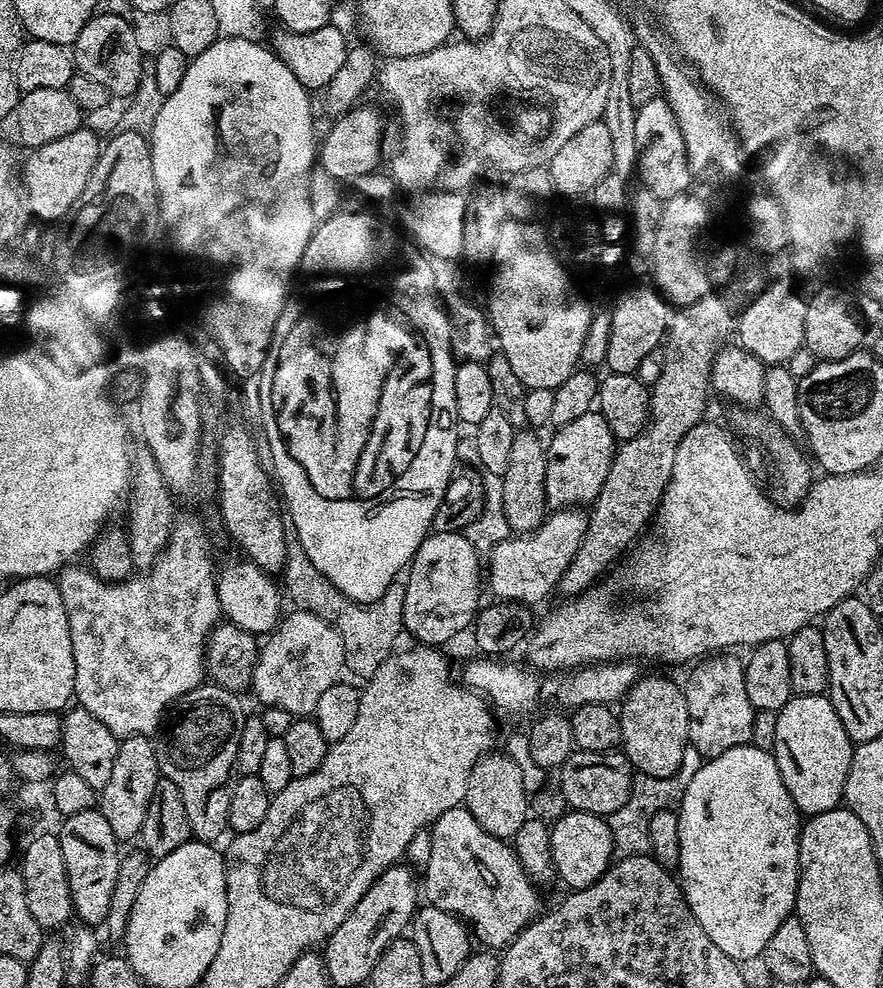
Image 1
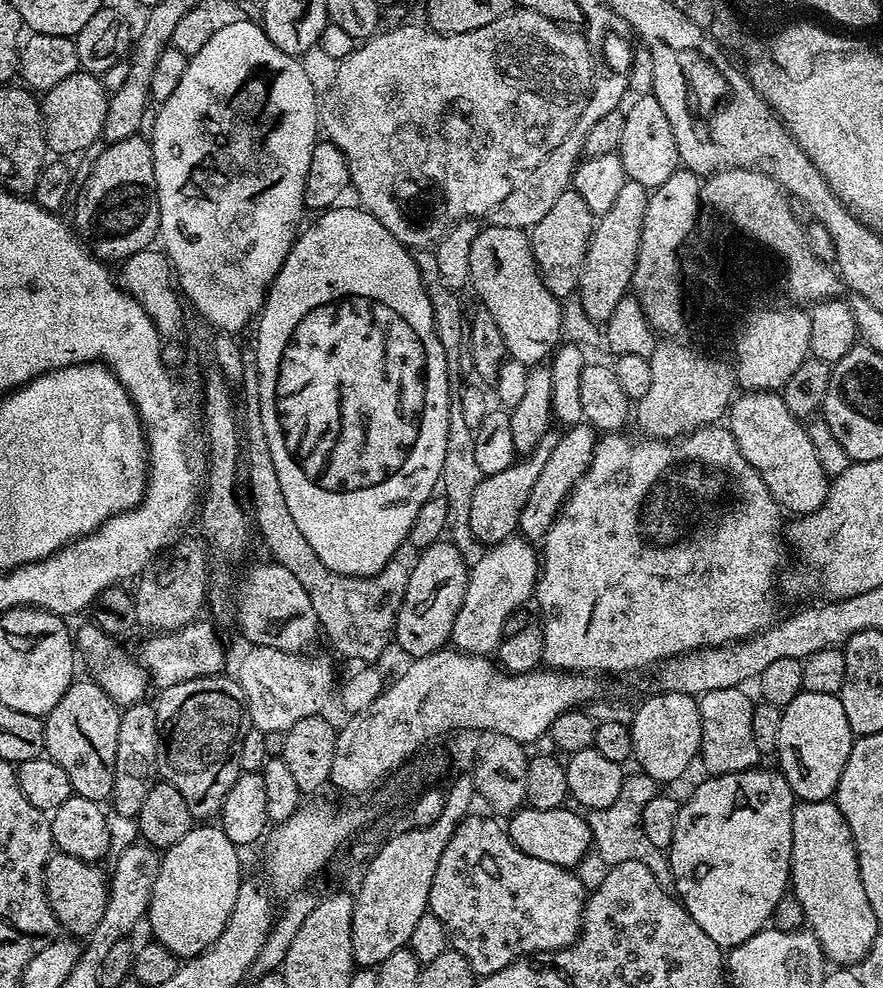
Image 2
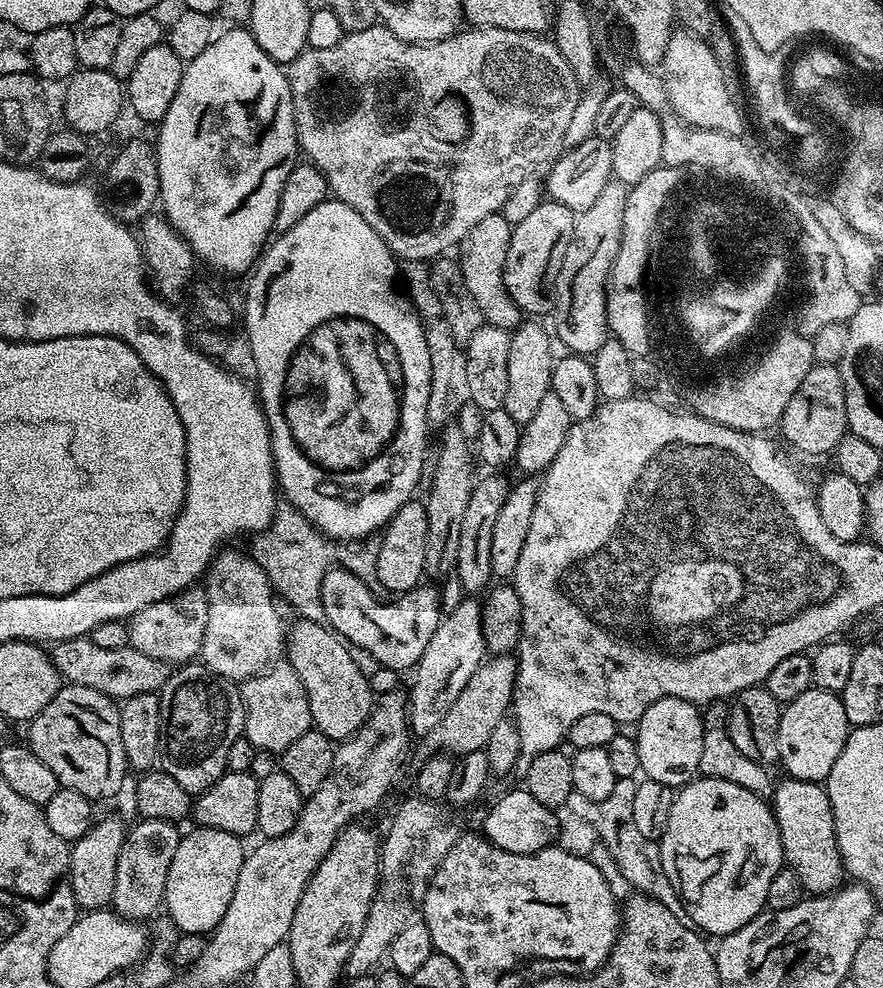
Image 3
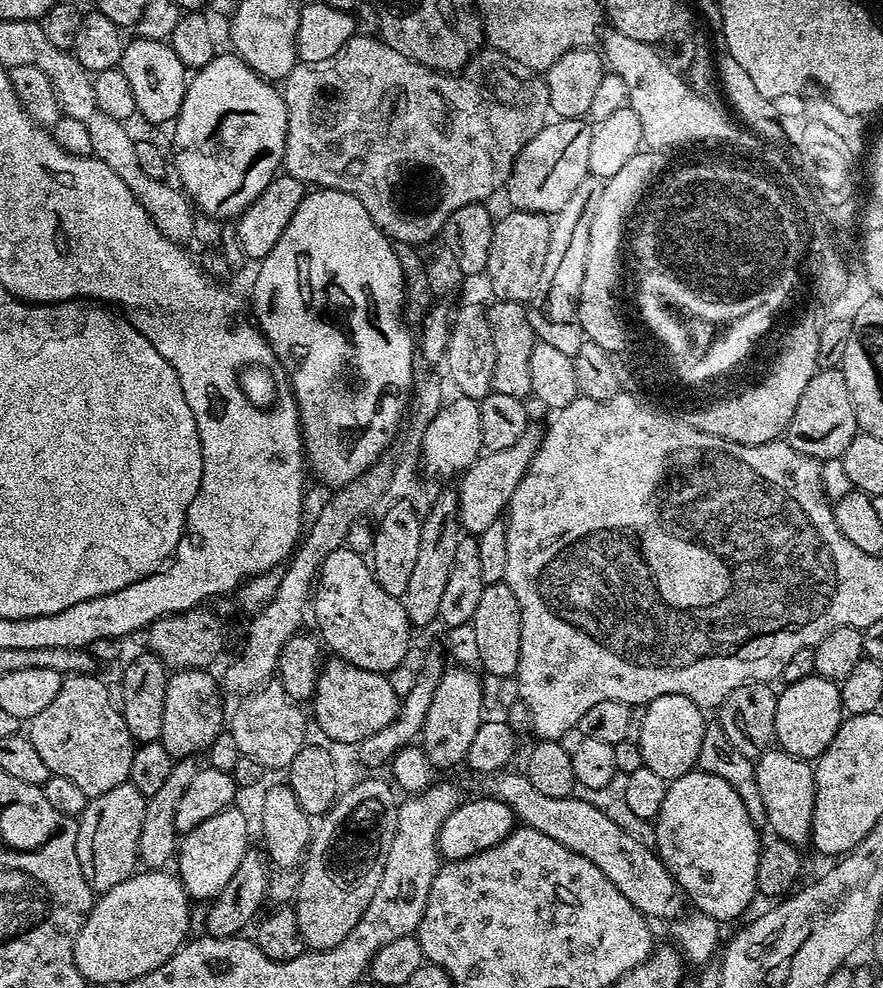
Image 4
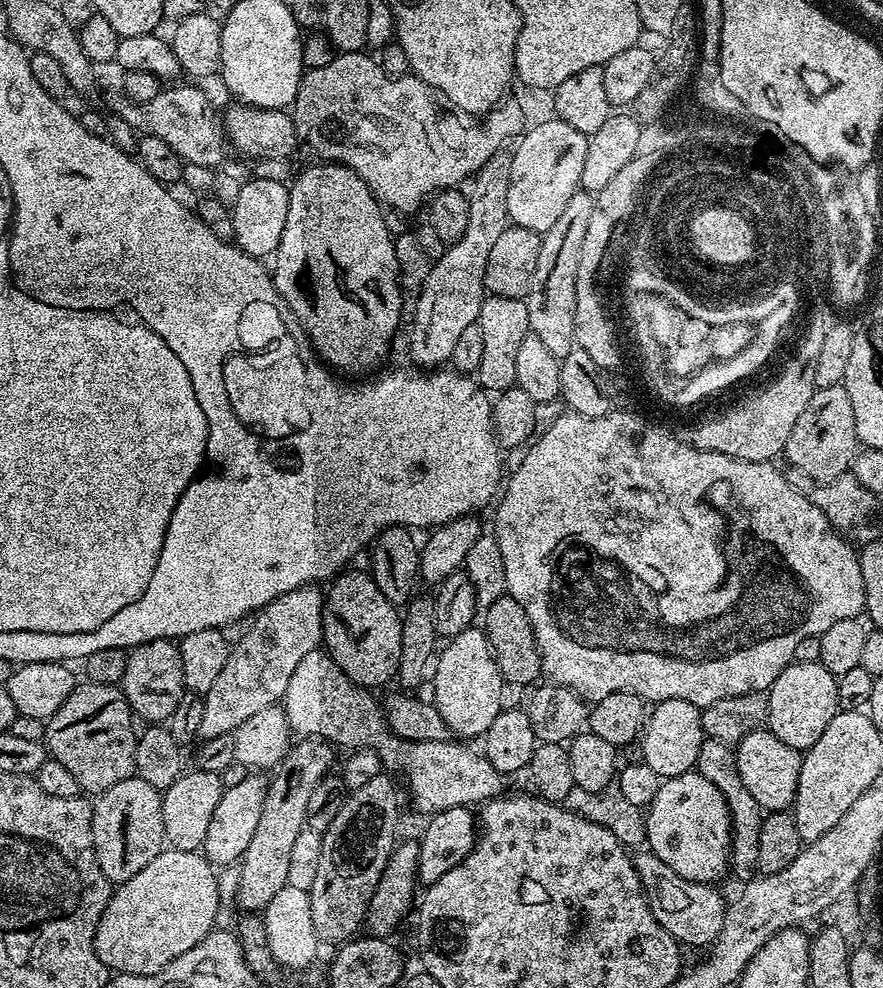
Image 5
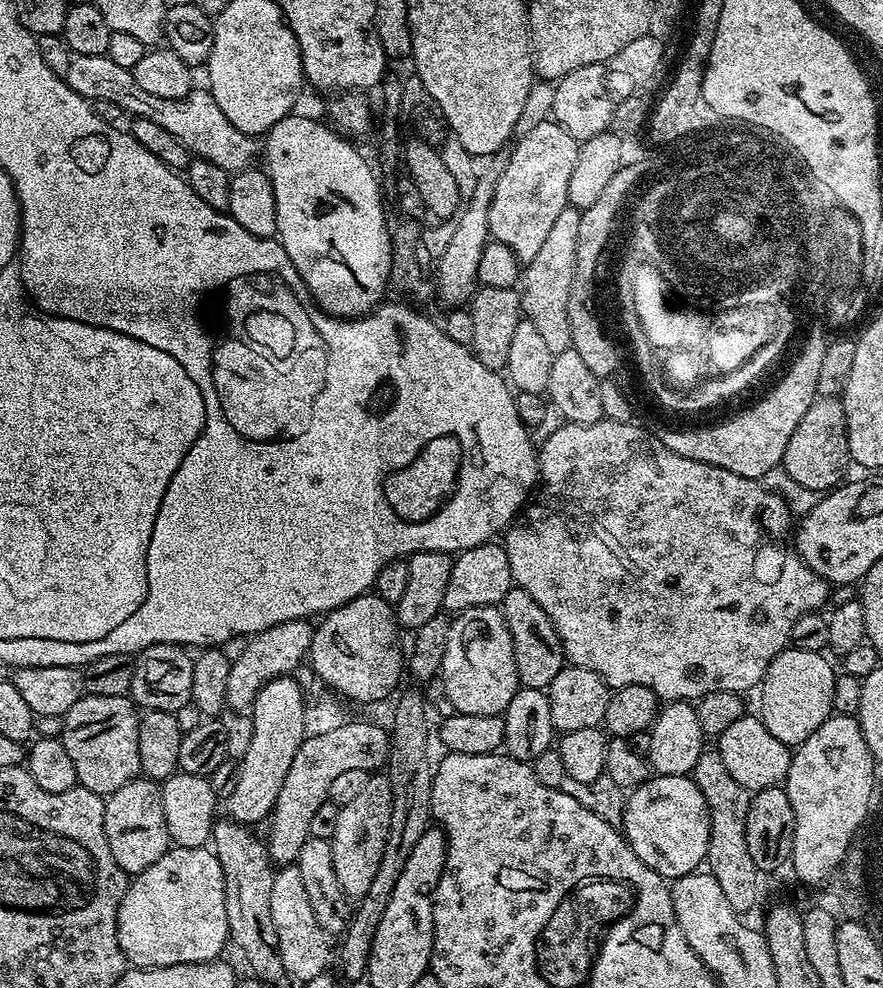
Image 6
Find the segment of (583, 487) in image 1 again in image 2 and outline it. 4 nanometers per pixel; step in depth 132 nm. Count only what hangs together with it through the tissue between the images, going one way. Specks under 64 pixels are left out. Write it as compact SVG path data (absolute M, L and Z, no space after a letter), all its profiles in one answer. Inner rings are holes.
M587 422L573 424L561 435L554 454L550 454L550 462L546 462L542 474L538 474L538 482L534 482L534 490L530 490L530 498L526 498L526 506L522 506L518 532L523 539L529 542L543 541L545 534L554 526L556 515L564 507L569 492L594 458L597 439L596 429Z

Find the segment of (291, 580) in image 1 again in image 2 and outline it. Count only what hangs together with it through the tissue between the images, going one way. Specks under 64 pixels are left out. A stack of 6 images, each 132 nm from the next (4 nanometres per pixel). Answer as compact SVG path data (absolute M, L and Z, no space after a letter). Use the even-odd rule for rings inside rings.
M248 346L243 349L244 361L242 362L242 380L238 385L238 424L242 429L242 452L246 457L246 468L248 464L248 484L252 487L252 508L254 513L254 528L264 539L264 544L268 547L268 552L275 563L286 566L286 570L290 570L290 574L294 574L294 578L298 578L298 583L306 589L306 594L310 594L310 602L314 605L314 614L318 618L323 635L328 635L328 640L345 656L348 660L360 660L356 662L376 662L376 659L387 650L388 644L393 643L394 633L396 630L396 619L398 618L398 610L402 606L402 598L406 598L406 586L408 585L408 573L410 571L409 565L406 563L399 564L399 559L393 558L389 564L384 567L378 574L373 576L347 576L346 574L338 574L334 570L330 570L322 562L322 558L318 558L318 554L314 554L314 546L310 546L310 542L306 542L306 537L302 535L302 530L298 530L298 526L294 523L294 517L290 515L290 509L286 506L286 498L282 494L282 485L278 483L278 470L274 470L274 458L270 458L270 445L266 443L266 430L262 430L262 402L260 401L260 383L258 382L258 366L256 365L256 350L255 347Z

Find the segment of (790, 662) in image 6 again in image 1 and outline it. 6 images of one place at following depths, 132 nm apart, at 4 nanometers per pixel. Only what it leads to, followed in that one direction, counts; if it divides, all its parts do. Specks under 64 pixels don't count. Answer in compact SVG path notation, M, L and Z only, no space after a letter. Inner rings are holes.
M793 695L792 699L786 702L786 706L782 706L782 710L776 713L774 746L771 753L776 757L782 782L786 782L786 790L790 790L790 798L794 798L797 808L805 817L817 816L826 810L841 807L853 747L854 741L846 734L846 726L842 726L842 718L838 718L832 701L827 695Z

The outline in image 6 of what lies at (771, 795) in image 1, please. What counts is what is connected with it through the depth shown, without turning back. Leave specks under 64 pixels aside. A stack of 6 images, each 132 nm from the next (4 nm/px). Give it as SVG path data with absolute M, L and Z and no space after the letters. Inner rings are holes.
M653 775L645 784L627 793L622 831L634 854L638 854L638 858L642 858L642 862L646 862L650 870L654 870L669 881L677 880L680 876L697 871L705 863L710 842L710 818L706 798L702 798L702 790L698 790L691 775Z

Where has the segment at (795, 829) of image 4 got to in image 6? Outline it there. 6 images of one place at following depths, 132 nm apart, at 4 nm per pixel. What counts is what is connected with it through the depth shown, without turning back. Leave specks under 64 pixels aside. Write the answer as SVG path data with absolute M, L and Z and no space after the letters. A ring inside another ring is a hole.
M745 714L738 718L738 722L733 722L726 730L722 730L718 744L718 751L726 770L730 770L734 782L738 782L738 786L745 788L748 793L755 794L767 788L775 788L787 781L793 749L778 742L778 738L774 738L774 734L766 730L759 715Z

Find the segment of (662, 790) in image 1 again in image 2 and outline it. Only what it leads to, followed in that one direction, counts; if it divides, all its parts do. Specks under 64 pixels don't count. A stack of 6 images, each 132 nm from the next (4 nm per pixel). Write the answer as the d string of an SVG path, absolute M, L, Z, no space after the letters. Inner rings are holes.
M643 774L635 775L625 775L622 790L618 793L618 798L610 802L610 806L593 808L587 813L594 852L597 852L608 866L631 860L642 862L642 866L649 868L650 874L654 874L660 884L668 886L673 883L673 878L665 849L653 846L650 838L646 838L646 830L642 830L642 810L646 810L650 798L658 795L658 781Z

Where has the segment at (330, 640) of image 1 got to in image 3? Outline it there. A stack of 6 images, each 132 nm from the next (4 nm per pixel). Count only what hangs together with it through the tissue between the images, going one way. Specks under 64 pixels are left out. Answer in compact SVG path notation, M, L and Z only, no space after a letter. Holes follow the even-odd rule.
M276 662L243 681L240 697L244 700L244 736L257 749L281 753L313 727L310 702L298 674L287 662Z

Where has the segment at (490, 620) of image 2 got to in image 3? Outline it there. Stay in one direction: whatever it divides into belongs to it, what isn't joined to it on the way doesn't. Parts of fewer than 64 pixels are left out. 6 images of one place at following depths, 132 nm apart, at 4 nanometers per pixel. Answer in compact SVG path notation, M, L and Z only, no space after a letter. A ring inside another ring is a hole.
M464 598L452 613L445 615L440 621L438 630L434 630L434 638L430 638L430 646L426 646L422 658L416 663L412 676L412 689L407 689L408 727L417 737L424 737L442 718L446 718L446 710L454 706L458 694L462 694L462 686L470 682L470 674L478 670L478 666L486 659L486 649L482 638L482 618L480 617L481 601L476 598Z

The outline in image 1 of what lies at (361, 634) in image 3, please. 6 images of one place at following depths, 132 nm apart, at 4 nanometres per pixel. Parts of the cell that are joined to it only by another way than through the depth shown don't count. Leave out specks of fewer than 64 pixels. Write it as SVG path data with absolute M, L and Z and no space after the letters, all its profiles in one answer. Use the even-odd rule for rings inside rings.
M433 531L418 546L412 563L406 569L406 598L404 599L405 633L413 636L415 643L420 646L444 646L447 640L452 640L464 627L475 621L478 609L481 607L480 584L482 588L482 560L474 546L467 541L463 532Z

